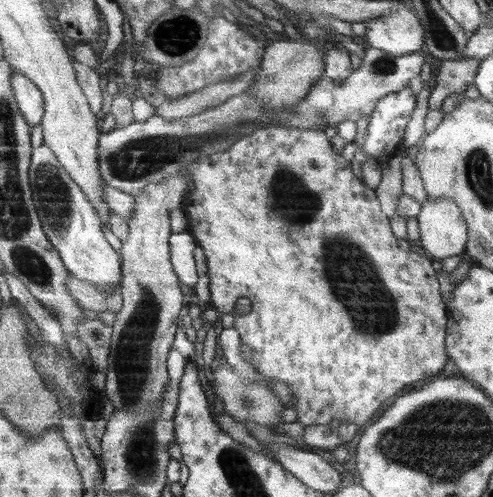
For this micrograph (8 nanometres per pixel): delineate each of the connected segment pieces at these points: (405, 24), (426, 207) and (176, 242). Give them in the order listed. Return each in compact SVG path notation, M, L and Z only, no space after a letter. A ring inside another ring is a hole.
M405 3L387 16L371 18L365 25L364 38L369 47L375 47L391 56L411 54L423 50L424 30Z
M447 198L426 199L416 217L420 246L429 258L443 260L464 252L466 225L459 207Z
M187 230L180 233L173 233L170 236L171 260L175 272L179 275L180 281L193 289L199 282L197 264L195 264L195 248L198 242Z

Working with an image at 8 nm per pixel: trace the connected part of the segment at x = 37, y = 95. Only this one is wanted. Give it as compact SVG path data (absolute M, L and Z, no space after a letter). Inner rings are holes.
M15 73L11 77L11 86L14 87L18 98L19 108L22 110L27 122L33 125L42 124L46 113L45 97L35 82L31 82L26 75Z

